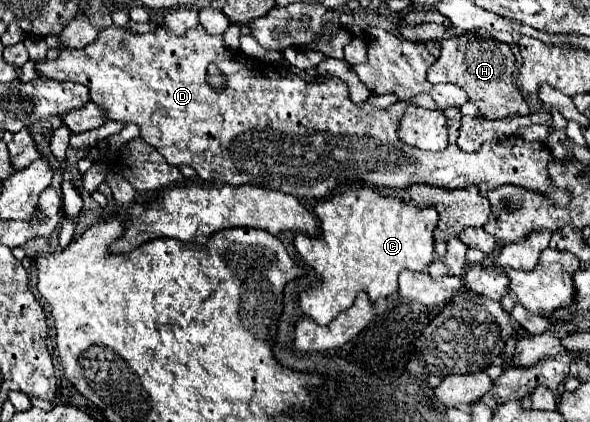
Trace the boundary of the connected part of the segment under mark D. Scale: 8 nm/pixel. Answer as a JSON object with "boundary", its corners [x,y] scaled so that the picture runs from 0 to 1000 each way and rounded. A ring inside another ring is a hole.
{"boundary":[[[271,59],[258,78],[224,78],[200,64],[183,64],[166,78],[163,97],[139,116],[105,116],[92,145],[61,149],[61,173],[92,192],[129,192],[153,211],[153,239],[180,263],[183,287],[203,287],[210,296],[227,291],[237,301],[237,325],[258,344],[285,386],[322,391],[339,424],[359,434],[376,429],[383,438],[434,438],[468,453],[492,457],[498,467],[542,472],[563,453],[583,443],[658,443],[685,448],[698,434],[725,434],[742,443],[790,443],[824,434],[831,448],[851,438],[878,438],[895,453],[908,453],[932,472],[939,491],[959,491],[969,472],[963,448],[946,448],[929,415],[932,353],[925,339],[892,334],[878,325],[834,329],[817,339],[803,363],[786,363],[776,344],[780,258],[759,254],[759,348],[742,363],[705,358],[702,348],[681,344],[671,329],[671,301],[678,273],[685,273],[692,244],[675,239],[658,258],[637,258],[627,244],[600,249],[590,235],[590,206],[573,182],[546,182],[539,192],[519,192],[508,178],[478,178],[458,149],[431,145],[410,126],[393,126],[376,83],[356,83],[342,59],[319,69],[302,88],[281,59]],[[363,149],[376,164],[386,187],[386,206],[366,220],[353,197],[353,154]]]}

